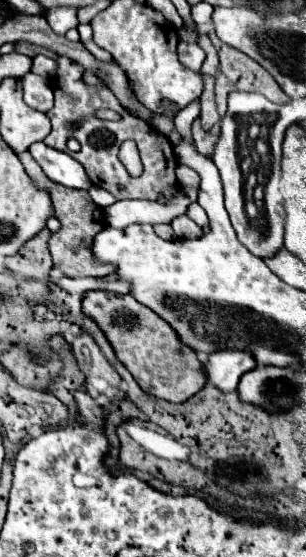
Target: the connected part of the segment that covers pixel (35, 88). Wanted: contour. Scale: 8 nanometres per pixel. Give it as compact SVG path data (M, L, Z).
M34 73L24 75L24 103L36 111L48 113L53 107L54 94L50 80Z

